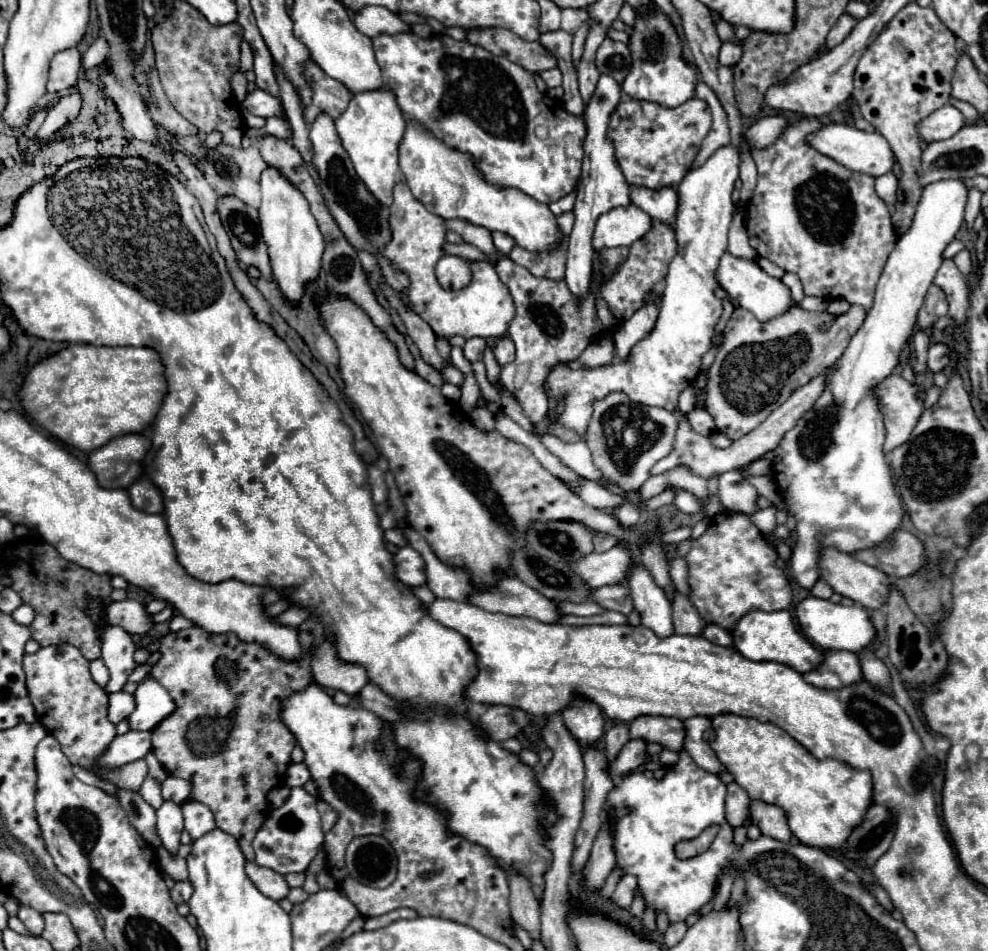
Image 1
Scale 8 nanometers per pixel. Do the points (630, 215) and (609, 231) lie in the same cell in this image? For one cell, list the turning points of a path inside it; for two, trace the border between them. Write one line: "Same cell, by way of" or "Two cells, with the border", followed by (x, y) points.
Same cell, by way of (613, 234)

